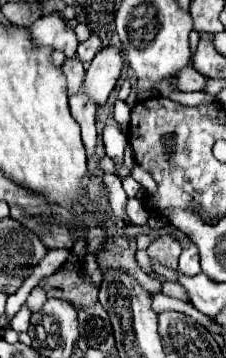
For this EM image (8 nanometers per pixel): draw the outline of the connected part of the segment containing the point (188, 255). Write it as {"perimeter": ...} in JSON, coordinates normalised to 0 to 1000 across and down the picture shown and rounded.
{"perimeter":[[[836,682],[827,693],[810,693],[801,721],[792,721],[792,754],[827,771],[863,771],[889,760],[881,743],[881,698],[863,682]]]}

